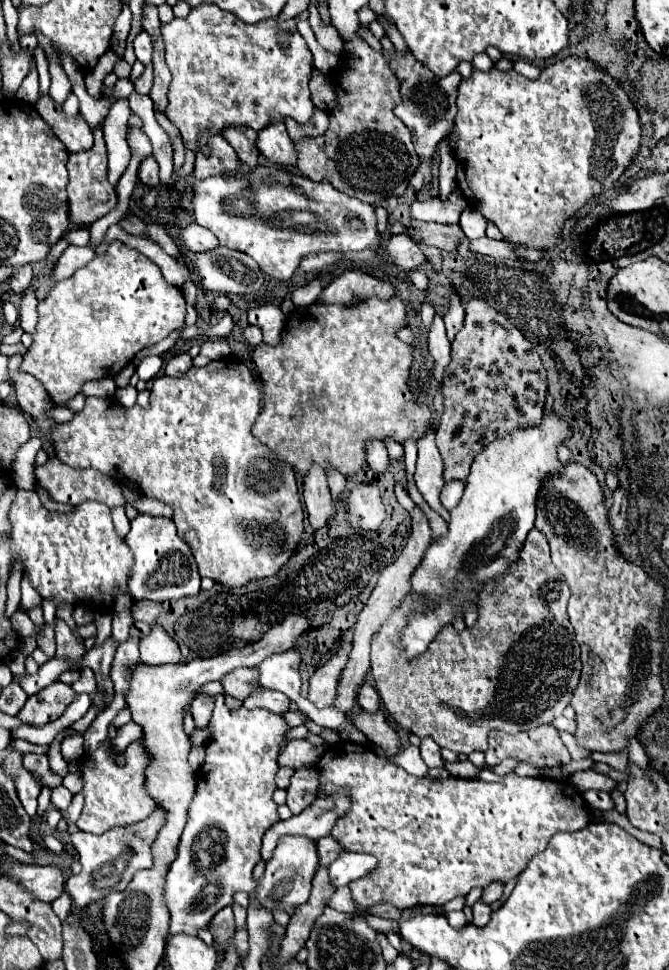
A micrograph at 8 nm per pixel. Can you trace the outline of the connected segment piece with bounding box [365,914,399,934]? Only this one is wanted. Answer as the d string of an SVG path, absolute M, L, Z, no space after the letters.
M365 916L365 920L367 920L367 924L371 924L377 932L383 932L383 934L387 934L387 932L391 932L391 930L395 930L397 932L397 928L399 928L399 922L391 922L391 920L381 920L381 918L377 918L377 916Z

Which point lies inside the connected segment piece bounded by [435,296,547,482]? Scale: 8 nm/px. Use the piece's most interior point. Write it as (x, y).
(495, 382)

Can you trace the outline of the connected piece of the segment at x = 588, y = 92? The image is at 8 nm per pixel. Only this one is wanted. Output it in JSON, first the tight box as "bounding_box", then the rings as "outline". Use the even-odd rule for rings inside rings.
{"bounding_box":[453,56,643,250],"outline":[[[569,56],[565,60],[555,62],[553,66],[547,66],[537,80],[527,80],[521,74],[517,74],[515,70],[511,70],[511,72],[499,72],[497,68],[493,68],[491,72],[475,70],[469,80],[463,80],[459,84],[457,108],[459,108],[457,118],[455,118],[457,142],[455,142],[453,158],[457,162],[457,186],[459,186],[461,194],[465,196],[465,200],[469,202],[471,208],[479,210],[489,222],[493,222],[501,230],[505,240],[509,240],[515,246],[535,248],[535,250],[549,250],[549,248],[557,246],[557,242],[563,238],[561,232],[563,232],[565,220],[571,218],[577,210],[581,210],[591,198],[601,196],[605,190],[609,190],[617,184],[621,174],[629,168],[629,164],[637,156],[639,146],[641,146],[641,136],[643,136],[643,128],[639,124],[639,114],[637,114],[633,102],[629,100],[627,92],[621,88],[621,84],[615,82],[607,72],[603,72],[599,66],[595,66],[587,58],[577,58],[577,56]]]}

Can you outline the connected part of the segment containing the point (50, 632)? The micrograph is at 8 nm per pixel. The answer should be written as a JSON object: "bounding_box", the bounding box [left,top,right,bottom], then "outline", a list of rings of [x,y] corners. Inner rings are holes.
{"bounding_box":[37,623,55,658],"outline":[[[55,623],[45,624],[43,628],[43,634],[39,634],[37,638],[37,648],[41,648],[47,658],[53,658],[55,656],[55,632],[54,632]]]}

